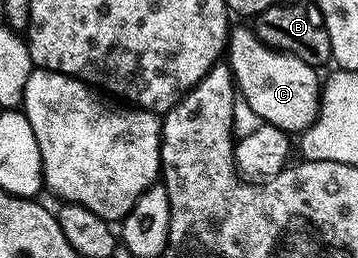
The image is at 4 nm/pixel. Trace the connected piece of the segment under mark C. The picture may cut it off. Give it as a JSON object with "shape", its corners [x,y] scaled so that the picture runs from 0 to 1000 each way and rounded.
{"shape":[[[651,101],[637,124],[637,174],[631,186],[631,240],[648,271],[648,318],[659,326],[668,368],[690,391],[698,422],[721,438],[729,481],[751,492],[774,492],[807,516],[858,512],[860,496],[883,473],[894,442],[894,372],[899,364],[899,318],[888,295],[885,264],[855,252],[818,213],[799,213],[791,198],[768,198],[749,182],[721,140],[701,101]]]}

